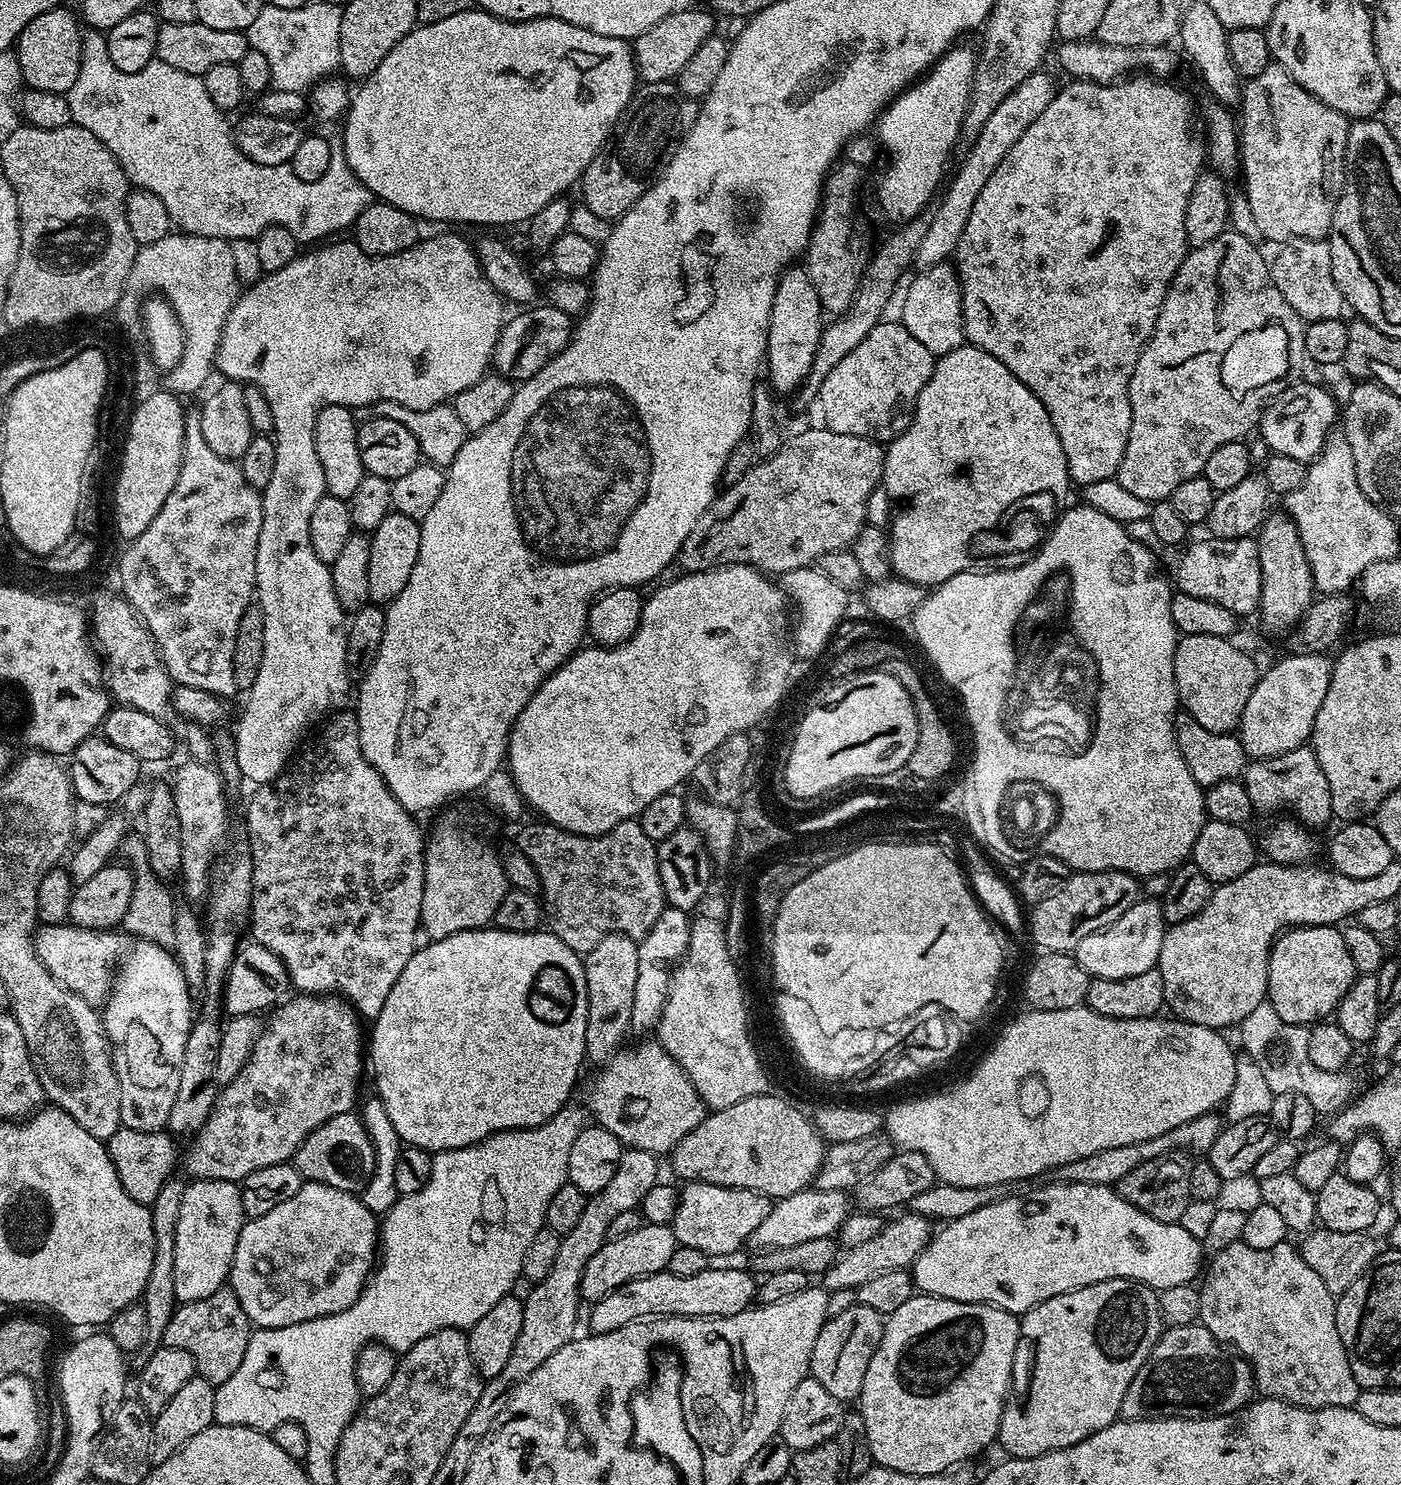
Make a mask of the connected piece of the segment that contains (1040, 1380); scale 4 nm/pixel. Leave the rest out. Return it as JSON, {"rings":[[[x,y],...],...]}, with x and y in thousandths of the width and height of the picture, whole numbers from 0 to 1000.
{"rings":[[[790,862],[789,863],[781,863],[778,866],[772,866],[769,869],[764,869],[761,871],[755,871],[752,874],[747,874],[741,879],[738,879],[734,884],[727,887],[728,903],[724,912],[724,920],[722,921],[722,933],[719,943],[717,945],[717,952],[714,958],[712,968],[713,974],[717,974],[720,981],[729,983],[729,982],[741,982],[744,979],[749,979],[752,976],[758,976],[761,974],[767,974],[778,966],[784,966],[784,963],[789,963],[789,960],[794,959],[799,954],[801,941],[804,941],[804,936],[807,936],[807,931],[812,923],[818,917],[818,914],[824,909],[824,906],[828,902],[829,890],[828,888],[828,876],[823,868],[819,867],[811,862]]]}

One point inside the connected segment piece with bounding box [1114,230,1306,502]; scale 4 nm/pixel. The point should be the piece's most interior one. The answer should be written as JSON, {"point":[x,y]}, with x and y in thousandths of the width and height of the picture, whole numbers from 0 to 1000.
{"point":[854,261]}

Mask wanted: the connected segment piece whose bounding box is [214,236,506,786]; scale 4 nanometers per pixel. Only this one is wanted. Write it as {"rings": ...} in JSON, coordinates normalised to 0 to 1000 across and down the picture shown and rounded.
{"rings":[[[308,159],[306,162],[305,162],[305,160],[300,160],[297,162],[296,166],[293,166],[284,171],[278,171],[278,172],[265,172],[258,168],[251,161],[242,162],[243,161],[241,161],[239,163],[231,163],[228,166],[223,166],[222,168],[215,169],[210,174],[210,176],[206,176],[206,178],[201,179],[201,182],[196,182],[195,183],[188,184],[188,185],[185,187],[186,189],[184,189],[183,191],[180,191],[178,194],[176,192],[176,193],[172,196],[170,201],[168,201],[167,207],[164,209],[164,211],[161,214],[161,218],[158,220],[158,226],[156,230],[156,236],[154,236],[154,244],[153,246],[153,250],[155,251],[158,251],[158,252],[160,253],[158,254],[159,254],[161,257],[173,257],[175,259],[181,259],[181,260],[184,260],[184,263],[187,263],[187,265],[190,265],[190,271],[193,271],[193,276],[196,279],[196,287],[193,290],[193,293],[196,294],[197,298],[197,300],[196,300],[196,319],[193,321],[191,327],[187,329],[187,333],[188,335],[188,348],[187,349],[187,354],[186,355],[186,359],[184,360],[183,398],[181,399],[182,403],[184,405],[184,408],[187,411],[188,424],[190,424],[190,432],[188,433],[188,440],[187,440],[187,448],[184,448],[184,457],[181,457],[181,462],[176,464],[176,469],[177,469],[177,472],[174,474],[174,481],[172,482],[171,486],[168,489],[168,493],[167,492],[170,519],[171,519],[172,523],[173,523],[175,526],[178,525],[178,527],[180,527],[180,529],[191,528],[193,525],[195,525],[195,524],[200,522],[200,521],[206,516],[207,512],[209,511],[213,502],[218,498],[217,492],[218,492],[222,488],[223,488],[223,489],[228,488],[235,481],[245,477],[246,475],[248,475],[246,473],[247,473],[248,471],[249,473],[250,471],[250,466],[248,469],[248,453],[250,453],[250,448],[248,446],[248,421],[247,420],[247,413],[246,409],[243,407],[241,403],[238,400],[238,392],[237,391],[236,382],[230,379],[227,376],[227,373],[224,373],[224,368],[221,368],[221,346],[224,346],[224,341],[227,341],[227,338],[231,333],[233,333],[231,331],[231,323],[230,322],[230,311],[227,311],[227,303],[224,303],[224,287],[226,286],[227,279],[230,279],[230,276],[233,273],[244,273],[245,275],[252,275],[257,273],[261,273],[262,272],[268,272],[270,271],[273,271],[273,269],[281,269],[281,271],[286,271],[287,273],[292,274],[293,276],[305,277],[308,274],[311,274],[313,272],[319,272],[330,263],[333,263],[335,260],[338,260],[338,257],[341,257],[349,250],[350,246],[351,245],[351,239],[353,238],[354,231],[357,227],[357,222],[361,218],[361,212],[360,213],[360,207],[361,207],[360,203],[358,201],[357,197],[353,196],[353,195],[350,193],[350,190],[348,187],[346,187],[344,179],[340,173],[339,166],[338,166],[335,162],[333,164],[333,163],[328,159]]]}

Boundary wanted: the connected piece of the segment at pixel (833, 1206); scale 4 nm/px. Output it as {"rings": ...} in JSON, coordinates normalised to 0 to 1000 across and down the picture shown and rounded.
{"rings":[[[577,799],[563,805],[557,805],[549,813],[547,821],[541,825],[541,828],[535,831],[533,840],[537,842],[560,840],[570,839],[572,836],[578,836],[581,834],[596,833],[600,824],[607,818],[606,803],[598,801],[587,801]]]}

